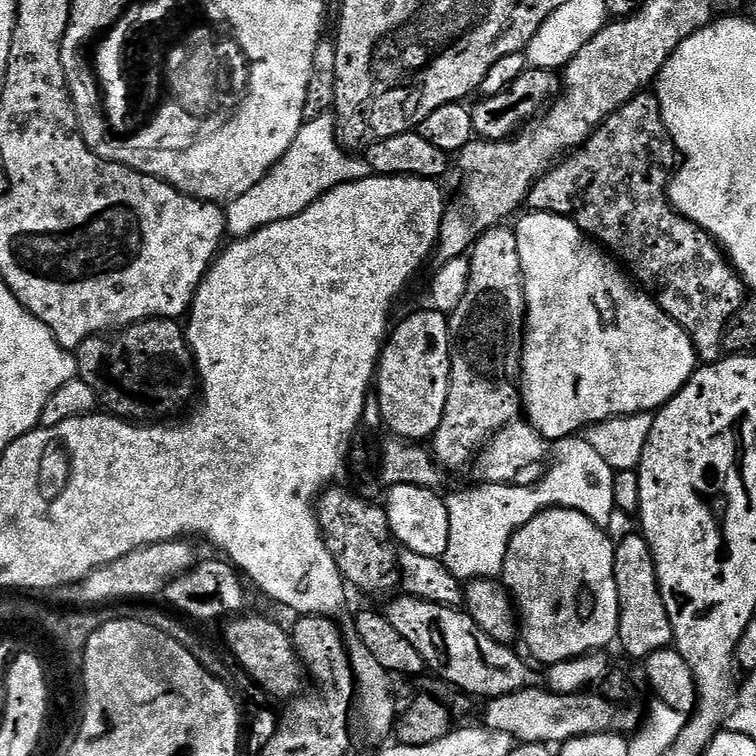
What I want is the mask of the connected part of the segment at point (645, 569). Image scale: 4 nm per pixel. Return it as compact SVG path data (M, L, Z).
M626 536L616 544L614 558L614 578L618 590L618 602L621 605L620 631L621 637L628 636L628 648L640 658L655 652L661 647L662 640L652 625L656 612L661 611L660 585L656 583L656 564L652 561L652 551L647 541L642 538L634 540Z

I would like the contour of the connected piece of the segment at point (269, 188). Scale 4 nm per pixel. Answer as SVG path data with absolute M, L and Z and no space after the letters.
M331 111L323 112L313 120L305 120L290 150L286 150L284 157L264 175L262 182L258 182L258 186L250 186L246 194L227 205L227 235L232 238L248 236L268 224L302 214L306 206L339 184L364 180L370 174L368 165L363 159L355 160L352 156L355 155L349 154L336 141L336 118Z

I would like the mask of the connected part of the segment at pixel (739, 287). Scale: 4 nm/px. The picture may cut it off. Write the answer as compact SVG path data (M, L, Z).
M641 94L635 96L630 102L626 102L622 105L614 114L610 114L604 119L604 123L599 125L599 127L593 131L592 135L559 165L559 168L561 167L560 172L556 172L557 170L545 172L544 175L532 185L532 188L528 192L526 204L533 212L554 212L557 216L564 216L568 220L572 220L589 238L603 245L625 269L630 270L631 275L635 277L640 287L656 301L657 306L666 314L670 314L670 318L674 318L674 322L678 322L678 326L682 326L682 330L686 330L686 334L692 340L692 345L696 348L697 357L699 357L704 364L715 364L722 356L724 327L728 325L729 318L731 318L744 304L746 299L746 285L744 281L737 276L737 273L729 264L729 261L726 259L723 251L718 247L716 241L713 240L707 232L703 232L696 224L690 223L685 216L680 215L680 213L668 203L668 193L666 189L670 176L667 171L664 173L664 144L666 148L664 123L660 117L660 104L657 103L655 95Z

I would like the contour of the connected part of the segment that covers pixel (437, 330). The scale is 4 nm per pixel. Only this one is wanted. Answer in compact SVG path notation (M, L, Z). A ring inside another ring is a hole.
M435 310L427 311L416 312L391 329L374 377L374 393L381 403L383 427L404 442L427 441L440 429L446 410L450 382L448 316Z

